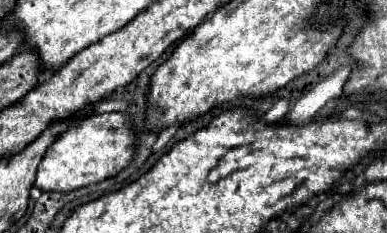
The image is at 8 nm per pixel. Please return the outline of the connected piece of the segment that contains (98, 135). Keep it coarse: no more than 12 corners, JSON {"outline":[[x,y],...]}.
{"outline":[[125,113],[75,121],[45,151],[35,187],[73,191],[135,153]]}

